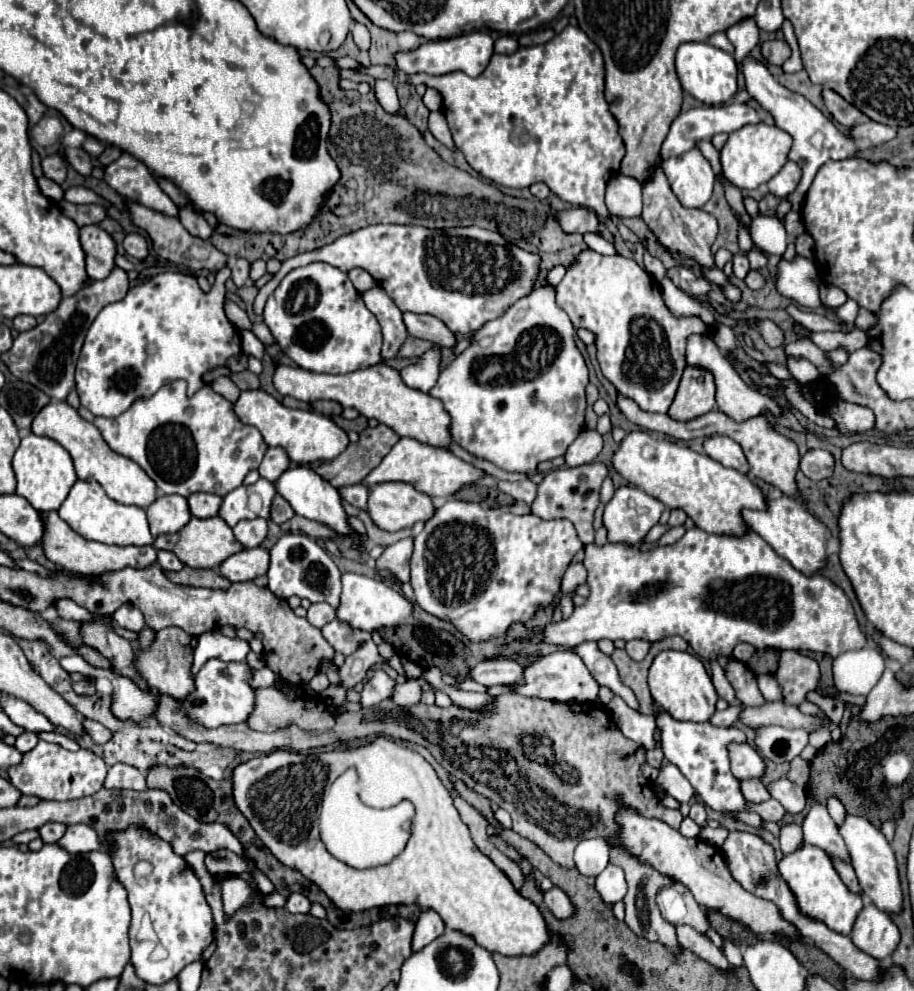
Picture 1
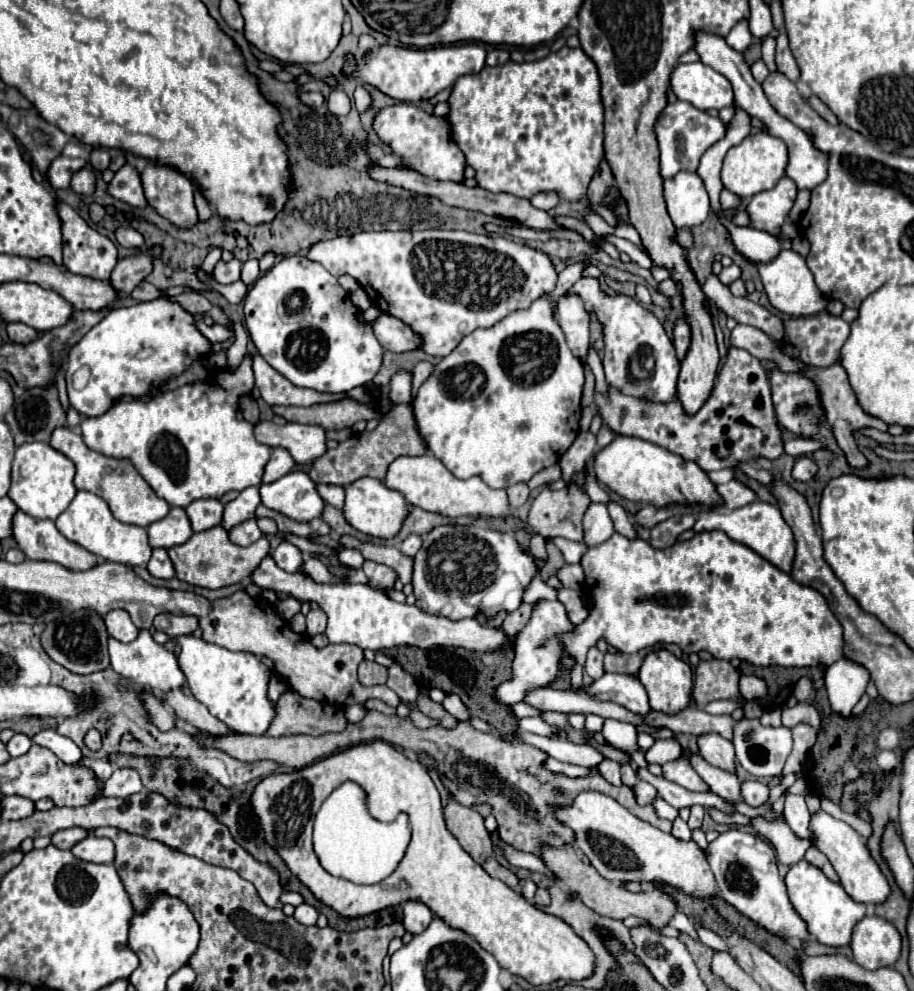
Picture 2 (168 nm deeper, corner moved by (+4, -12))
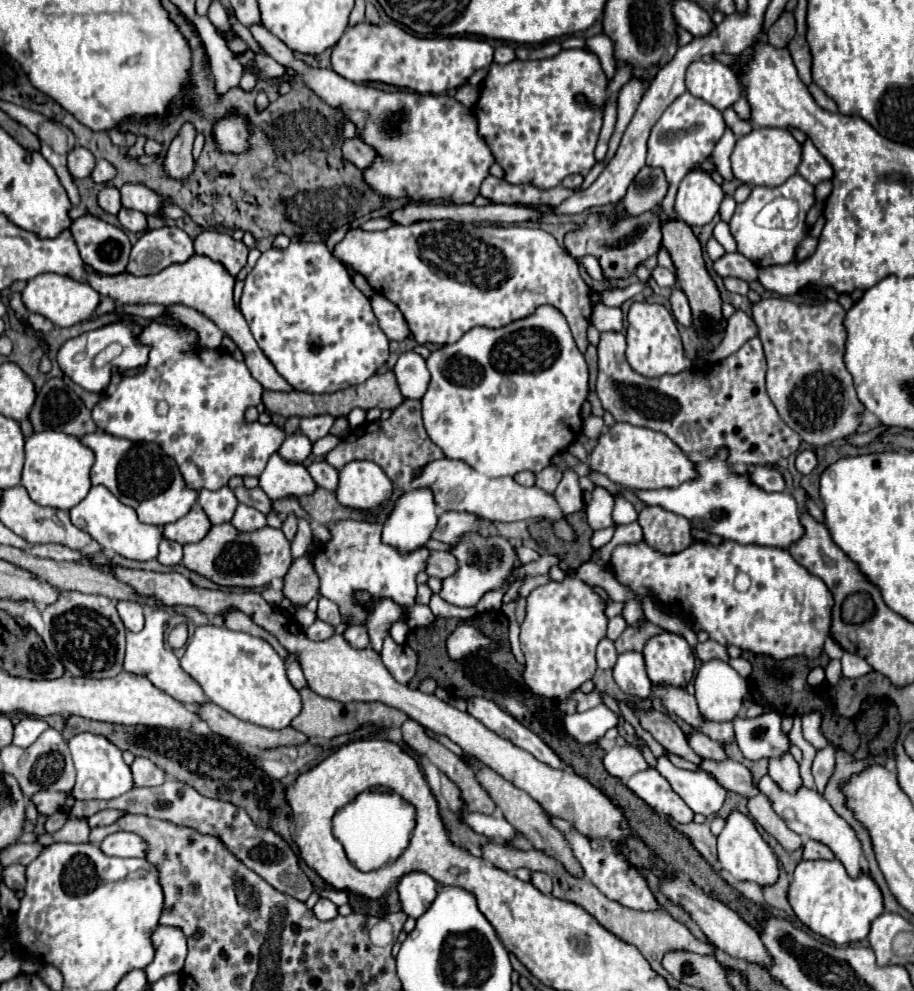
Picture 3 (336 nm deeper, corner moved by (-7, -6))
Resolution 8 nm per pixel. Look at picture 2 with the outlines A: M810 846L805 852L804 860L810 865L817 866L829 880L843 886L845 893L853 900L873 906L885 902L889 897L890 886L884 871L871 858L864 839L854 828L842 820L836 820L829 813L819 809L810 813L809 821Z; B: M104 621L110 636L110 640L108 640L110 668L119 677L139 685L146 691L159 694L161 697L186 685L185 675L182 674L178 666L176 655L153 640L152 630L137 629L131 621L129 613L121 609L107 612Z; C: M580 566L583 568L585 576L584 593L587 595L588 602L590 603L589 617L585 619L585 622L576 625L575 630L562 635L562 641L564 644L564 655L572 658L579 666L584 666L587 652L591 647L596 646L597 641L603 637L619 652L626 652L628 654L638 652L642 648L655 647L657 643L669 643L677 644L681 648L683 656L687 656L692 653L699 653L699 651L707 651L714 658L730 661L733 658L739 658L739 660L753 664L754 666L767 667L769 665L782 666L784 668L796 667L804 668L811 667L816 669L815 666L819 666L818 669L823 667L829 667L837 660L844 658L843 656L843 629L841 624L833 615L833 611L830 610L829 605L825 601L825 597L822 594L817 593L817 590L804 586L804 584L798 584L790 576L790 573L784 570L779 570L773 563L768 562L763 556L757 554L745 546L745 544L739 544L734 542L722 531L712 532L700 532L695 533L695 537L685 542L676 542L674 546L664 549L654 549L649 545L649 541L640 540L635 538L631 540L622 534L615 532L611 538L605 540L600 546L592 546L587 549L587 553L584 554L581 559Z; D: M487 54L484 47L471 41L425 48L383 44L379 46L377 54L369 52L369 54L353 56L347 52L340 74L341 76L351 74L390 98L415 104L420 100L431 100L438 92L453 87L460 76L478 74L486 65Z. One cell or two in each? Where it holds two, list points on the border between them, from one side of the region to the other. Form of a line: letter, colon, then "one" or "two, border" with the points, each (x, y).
A: two, border (812, 846), (816, 847), (826, 857), (839, 882)
B: two, border (140, 629), (131, 641), (123, 642), (112, 636), (110, 637)
C: one
D: one

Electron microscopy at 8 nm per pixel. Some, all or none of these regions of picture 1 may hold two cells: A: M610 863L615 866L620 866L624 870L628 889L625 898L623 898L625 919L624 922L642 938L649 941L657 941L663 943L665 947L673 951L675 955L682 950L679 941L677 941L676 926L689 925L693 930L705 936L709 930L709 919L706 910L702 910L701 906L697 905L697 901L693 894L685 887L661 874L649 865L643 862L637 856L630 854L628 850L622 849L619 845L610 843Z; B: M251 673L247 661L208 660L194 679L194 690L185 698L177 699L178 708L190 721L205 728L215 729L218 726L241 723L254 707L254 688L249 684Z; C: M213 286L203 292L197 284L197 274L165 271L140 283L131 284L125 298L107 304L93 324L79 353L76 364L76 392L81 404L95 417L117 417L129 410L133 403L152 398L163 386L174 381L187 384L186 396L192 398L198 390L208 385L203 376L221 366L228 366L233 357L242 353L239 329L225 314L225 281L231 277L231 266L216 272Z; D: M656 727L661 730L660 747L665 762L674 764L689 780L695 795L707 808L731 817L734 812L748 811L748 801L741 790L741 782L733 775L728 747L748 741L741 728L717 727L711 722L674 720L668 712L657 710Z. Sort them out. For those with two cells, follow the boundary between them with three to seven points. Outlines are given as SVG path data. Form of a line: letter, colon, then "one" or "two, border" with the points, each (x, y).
A: two, border (676, 882), (665, 885), (656, 894), (655, 898), (660, 914), (675, 927)
B: one
C: one
D: one

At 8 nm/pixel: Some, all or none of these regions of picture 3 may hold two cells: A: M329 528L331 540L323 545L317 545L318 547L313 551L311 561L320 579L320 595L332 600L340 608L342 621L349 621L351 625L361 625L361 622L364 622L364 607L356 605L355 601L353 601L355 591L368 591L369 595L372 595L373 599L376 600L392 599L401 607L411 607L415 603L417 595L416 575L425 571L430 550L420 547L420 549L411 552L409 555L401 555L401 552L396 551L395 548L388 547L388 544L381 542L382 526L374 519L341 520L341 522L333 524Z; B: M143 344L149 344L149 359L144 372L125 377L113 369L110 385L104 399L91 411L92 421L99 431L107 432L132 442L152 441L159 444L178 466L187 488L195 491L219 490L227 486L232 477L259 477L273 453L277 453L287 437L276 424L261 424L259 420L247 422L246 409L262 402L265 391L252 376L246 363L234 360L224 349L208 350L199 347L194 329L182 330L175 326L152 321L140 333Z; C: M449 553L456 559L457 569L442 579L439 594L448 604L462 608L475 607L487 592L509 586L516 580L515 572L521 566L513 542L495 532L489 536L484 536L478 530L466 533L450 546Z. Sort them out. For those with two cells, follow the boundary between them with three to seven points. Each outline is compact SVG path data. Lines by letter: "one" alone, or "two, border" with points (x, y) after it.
A: one
B: one
C: one

